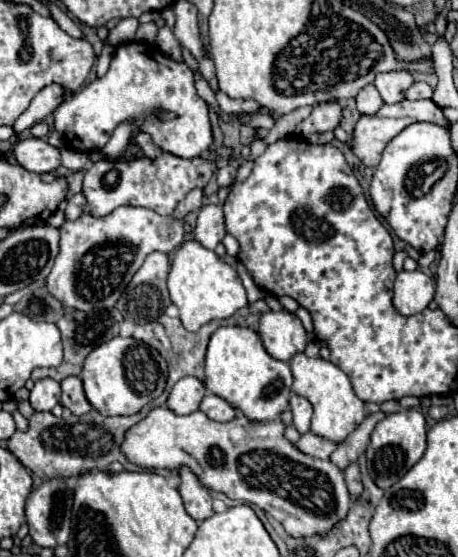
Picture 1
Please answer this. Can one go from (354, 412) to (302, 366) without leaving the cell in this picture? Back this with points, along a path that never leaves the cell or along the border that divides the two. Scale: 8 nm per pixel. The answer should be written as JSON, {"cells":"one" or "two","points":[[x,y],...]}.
{"cells":"one","points":[[346,411]]}

